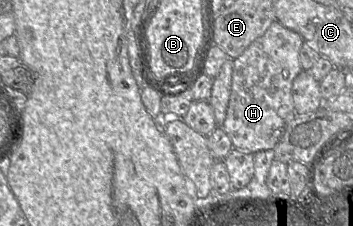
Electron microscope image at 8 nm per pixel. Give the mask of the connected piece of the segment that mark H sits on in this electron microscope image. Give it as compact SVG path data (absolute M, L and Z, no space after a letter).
M275 20L263 35L233 60L230 99L221 126L233 148L252 154L274 149L297 116L292 99L292 83L303 70L299 60L303 43L301 35Z

